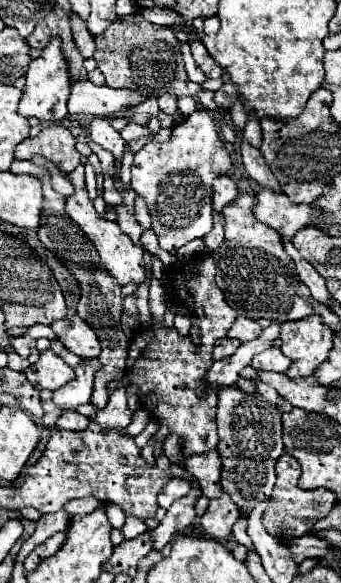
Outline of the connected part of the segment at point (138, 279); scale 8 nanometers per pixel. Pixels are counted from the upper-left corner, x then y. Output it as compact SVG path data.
M79 165L71 175L67 175L69 181L73 181L75 185L75 193L67 199L67 215L81 227L81 231L89 237L89 241L95 245L101 265L109 271L109 275L117 281L119 287L125 287L127 283L137 283L141 285L147 279L145 273L145 263L143 263L143 249L133 245L131 239L119 229L117 223L111 223L103 217L99 217L93 209L93 201L89 201L87 197L87 189L85 189L85 175L83 175L83 165Z

